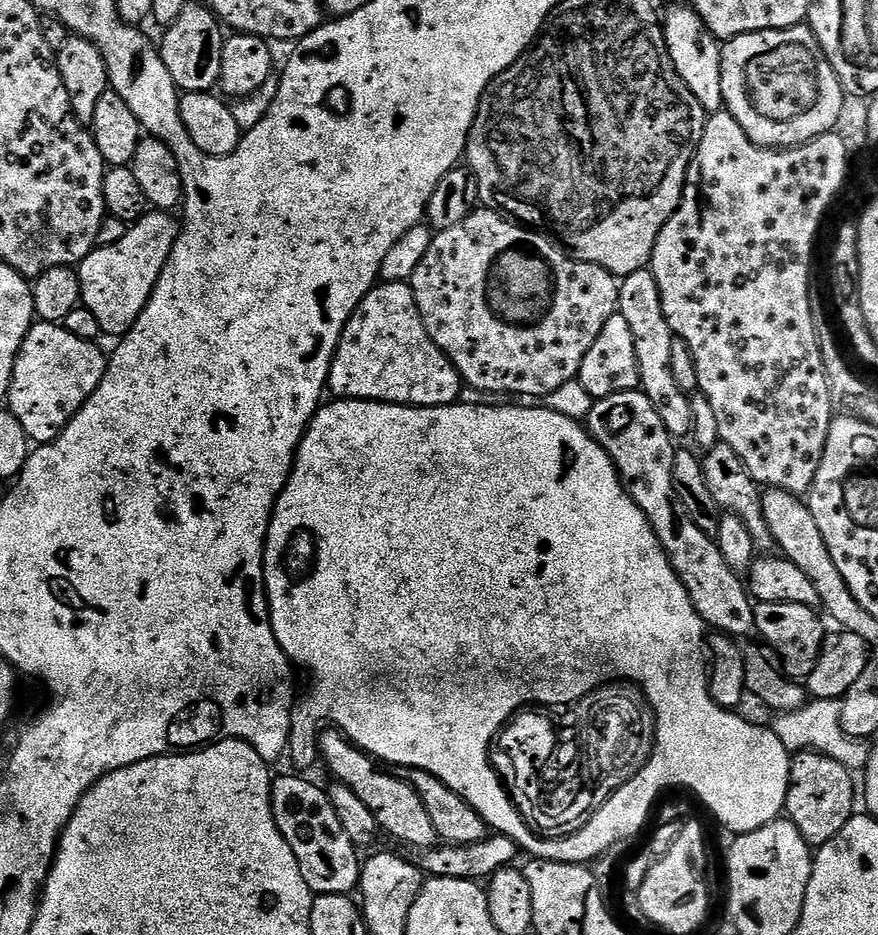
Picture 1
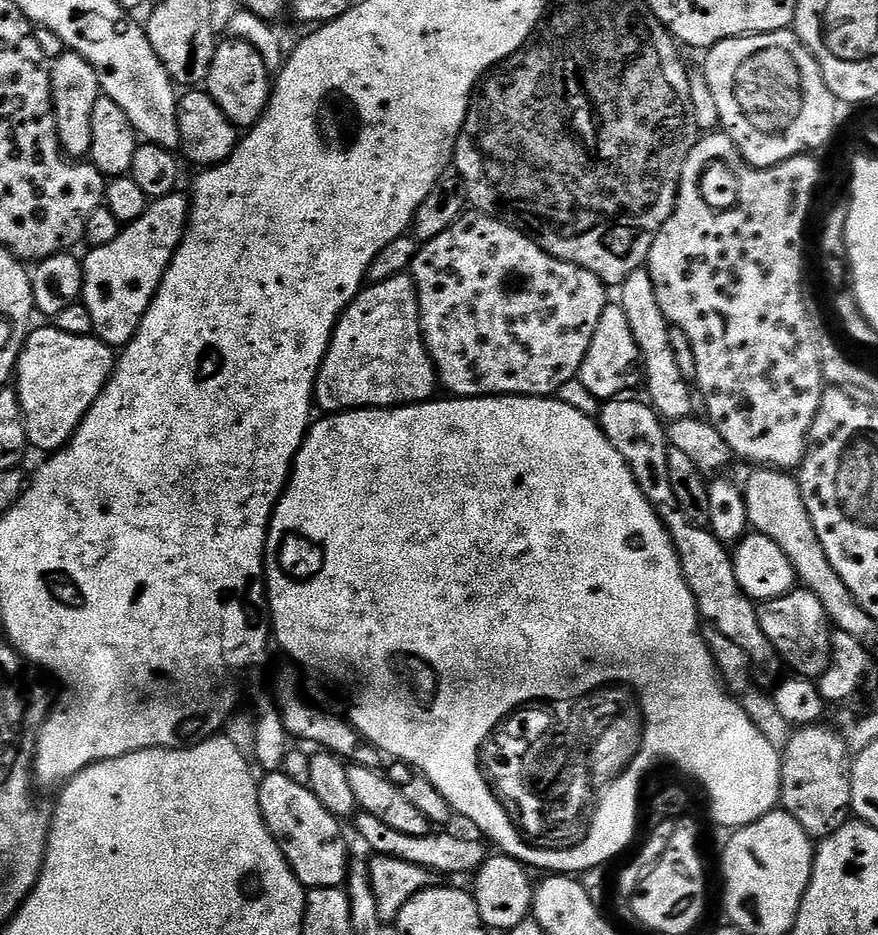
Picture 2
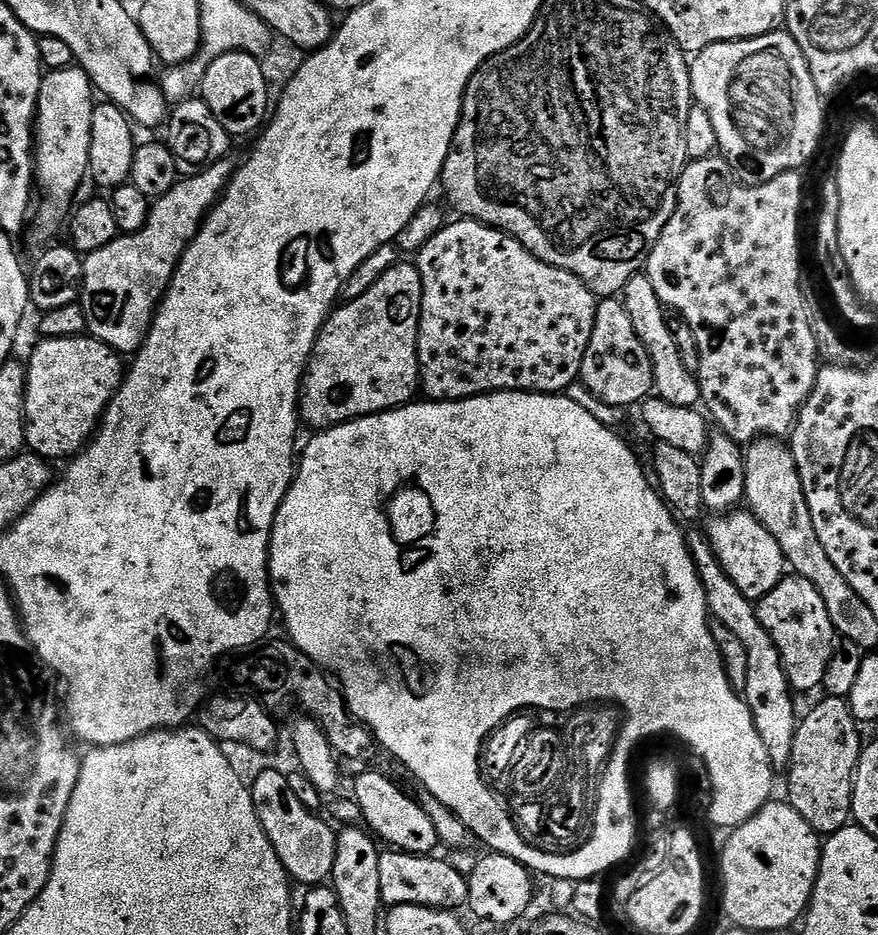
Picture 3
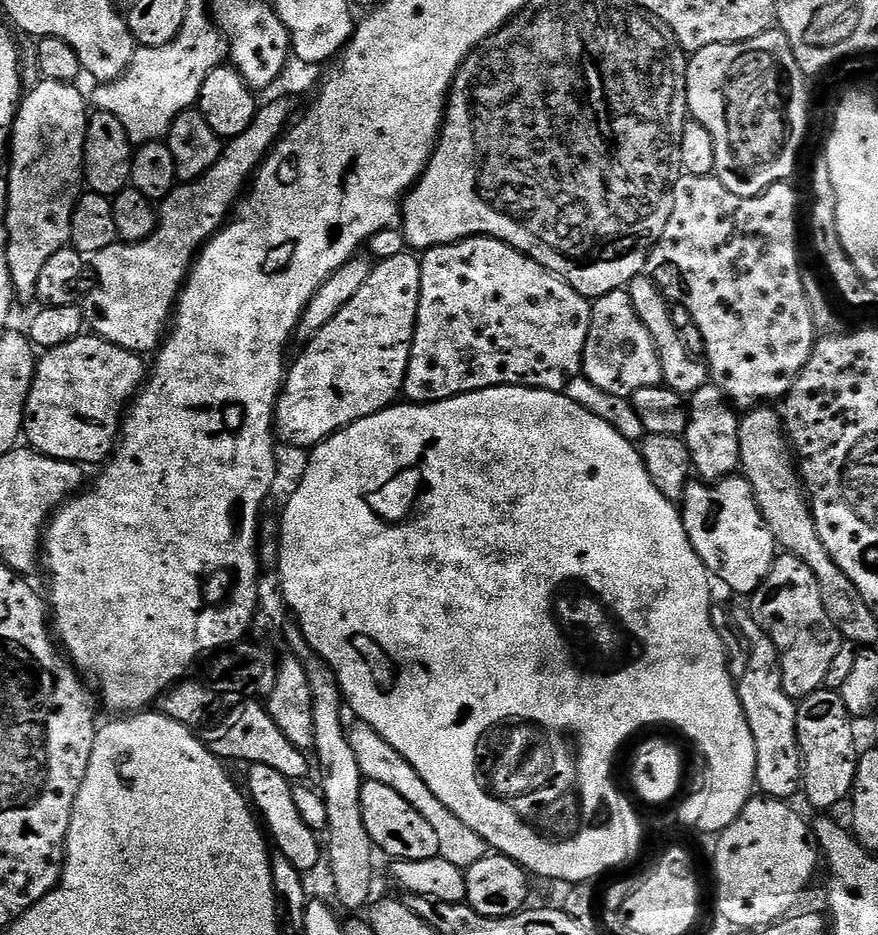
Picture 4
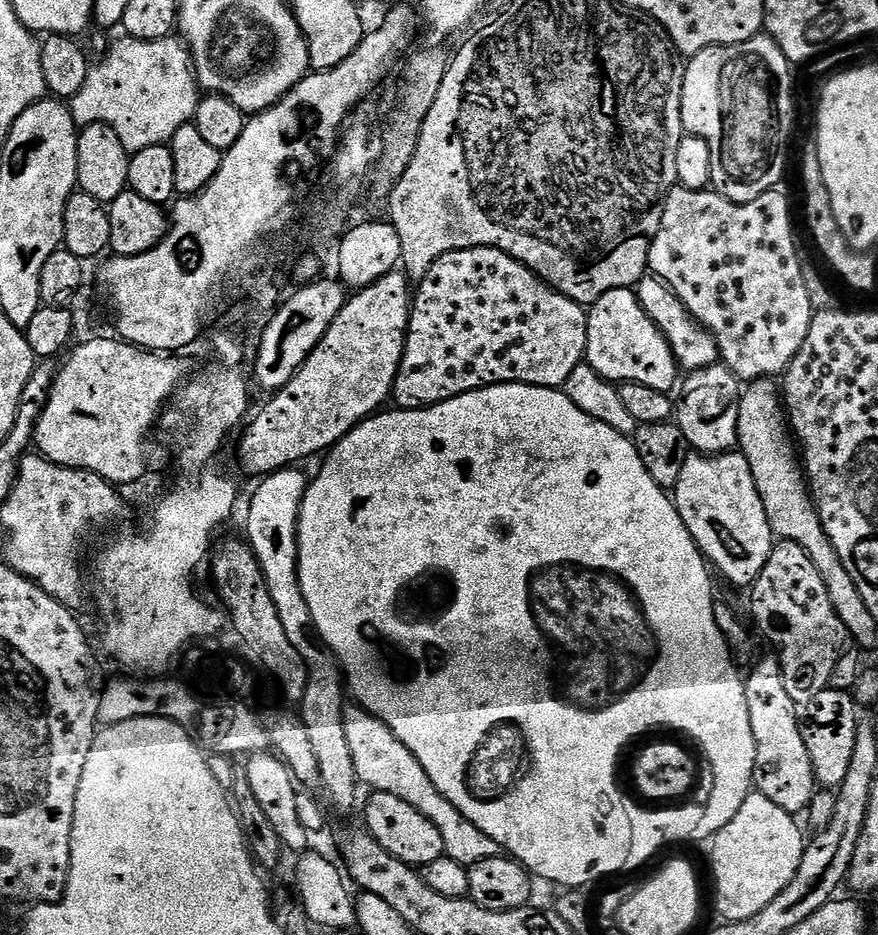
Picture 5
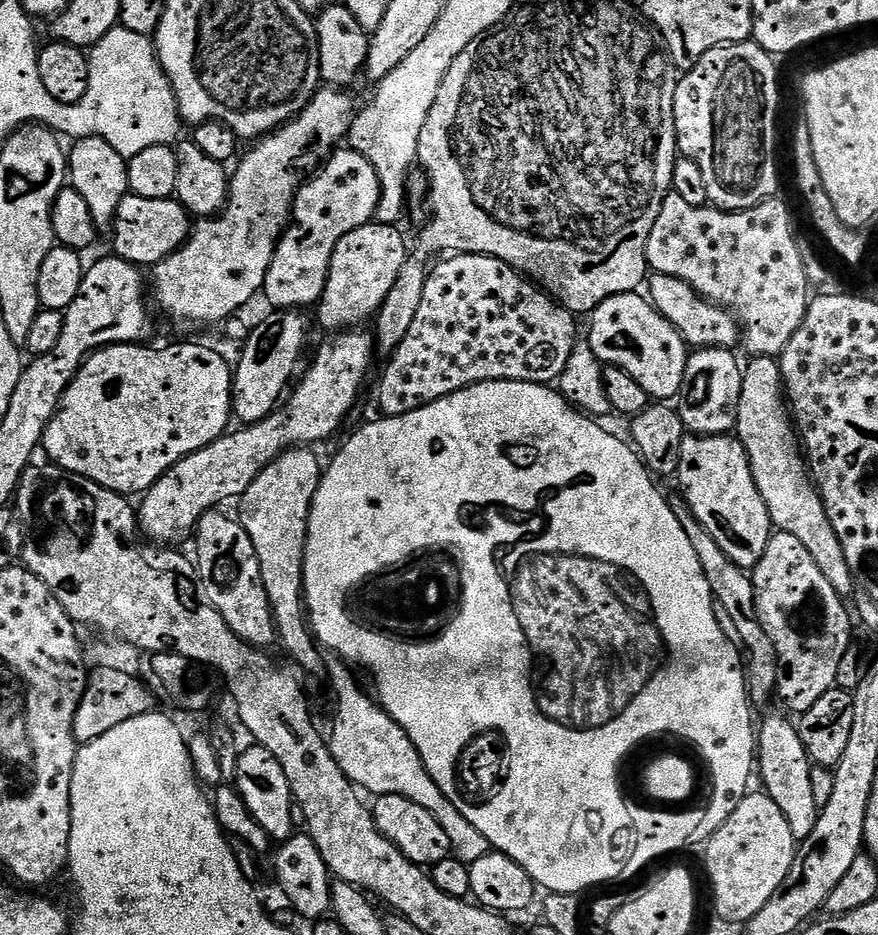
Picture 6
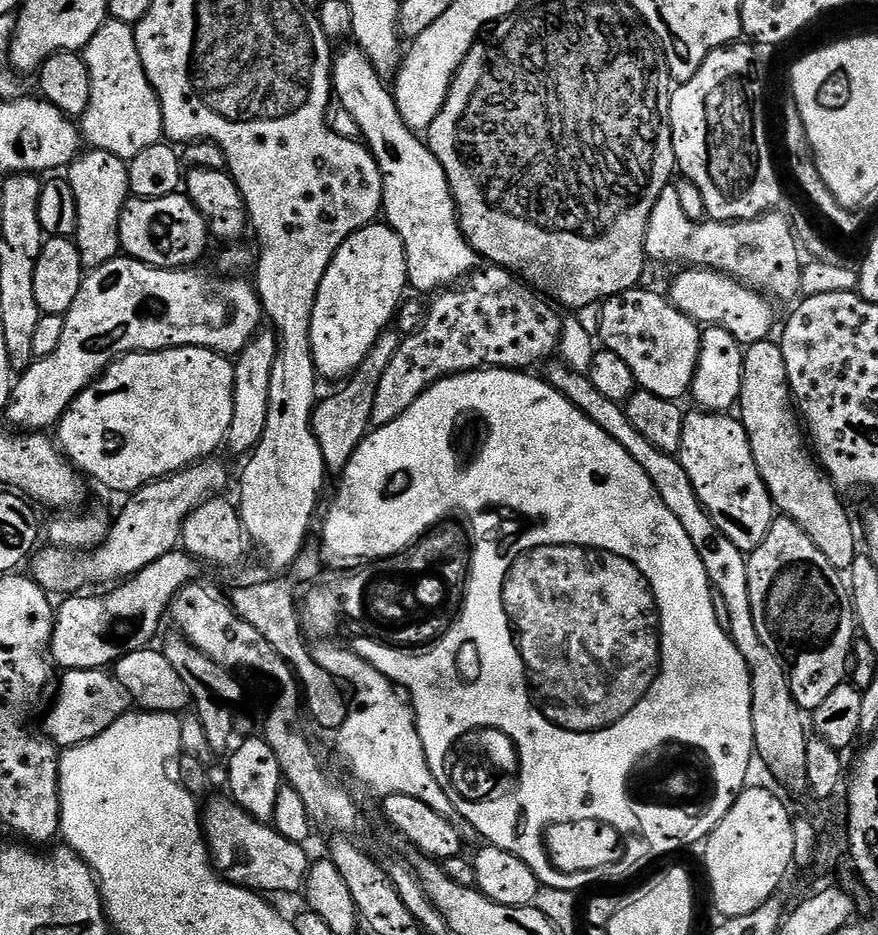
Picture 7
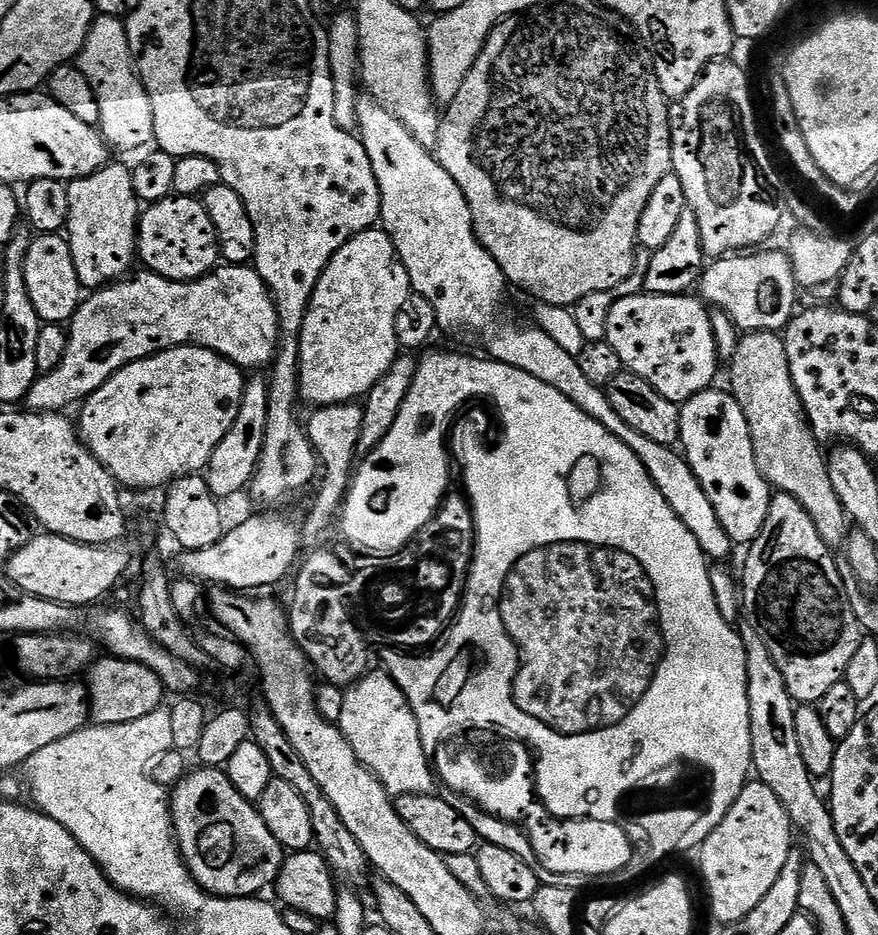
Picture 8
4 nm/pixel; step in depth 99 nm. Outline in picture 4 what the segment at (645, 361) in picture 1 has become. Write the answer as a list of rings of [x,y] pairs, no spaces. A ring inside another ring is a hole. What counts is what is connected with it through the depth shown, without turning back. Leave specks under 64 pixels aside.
[[[638,275],[632,279],[626,291],[630,294],[630,302],[634,302],[638,318],[642,318],[642,326],[646,326],[646,330],[650,330],[650,338],[654,338],[654,346],[662,366],[663,387],[674,390],[682,397],[691,398],[695,392],[702,390],[704,384],[709,383],[707,363],[703,359],[695,360],[694,357],[688,356],[688,348],[672,321],[673,309],[653,280],[648,279],[647,275]]]

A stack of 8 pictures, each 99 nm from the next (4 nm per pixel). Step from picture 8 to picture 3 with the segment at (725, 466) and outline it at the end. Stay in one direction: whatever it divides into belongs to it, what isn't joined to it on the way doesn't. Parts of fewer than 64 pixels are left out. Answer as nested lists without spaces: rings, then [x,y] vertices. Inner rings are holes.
[[[747,510],[716,514],[711,519],[706,527],[706,535],[730,582],[734,582],[744,597],[753,602],[770,594],[770,590],[774,590],[774,586],[778,586],[778,582],[786,575],[784,555],[778,542],[774,542],[770,530],[766,530],[766,526],[762,526],[758,518]]]

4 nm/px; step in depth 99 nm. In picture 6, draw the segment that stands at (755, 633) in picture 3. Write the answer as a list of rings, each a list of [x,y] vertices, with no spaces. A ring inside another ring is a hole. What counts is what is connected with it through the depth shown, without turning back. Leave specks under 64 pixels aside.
[[[787,715],[784,716],[768,716],[761,724],[759,721],[756,732],[758,780],[760,776],[761,782],[764,783],[763,791],[776,803],[778,810],[782,810],[782,814],[786,814],[786,822],[790,822],[790,834],[794,834],[794,838],[799,842],[805,840],[810,834],[810,830],[814,830],[820,817],[820,807],[818,802],[814,802],[814,785],[810,783],[810,774],[814,767],[812,759],[808,756],[806,746],[802,746],[799,727],[793,721],[791,724],[787,720],[787,718],[789,719]]]

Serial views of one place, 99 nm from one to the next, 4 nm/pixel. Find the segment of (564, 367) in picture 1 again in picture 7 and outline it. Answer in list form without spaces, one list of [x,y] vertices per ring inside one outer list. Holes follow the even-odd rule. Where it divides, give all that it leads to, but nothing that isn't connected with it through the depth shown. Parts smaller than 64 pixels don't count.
[[[481,267],[459,286],[441,291],[433,300],[436,301],[428,308],[424,328],[418,329],[413,336],[405,335],[401,339],[398,354],[390,358],[390,366],[386,366],[386,374],[382,374],[378,395],[374,397],[372,424],[376,428],[394,422],[403,412],[410,410],[420,395],[444,376],[476,372],[480,368],[532,370],[535,369],[532,368],[535,364],[543,365],[557,355],[560,347],[561,313],[547,299],[542,298],[535,288],[525,284],[519,276],[506,268]]]

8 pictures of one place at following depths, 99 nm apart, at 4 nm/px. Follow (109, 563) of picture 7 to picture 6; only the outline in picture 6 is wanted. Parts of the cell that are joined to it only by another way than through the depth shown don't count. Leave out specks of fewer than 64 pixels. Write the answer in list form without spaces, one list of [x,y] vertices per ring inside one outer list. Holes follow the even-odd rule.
[[[344,330],[333,340],[328,340],[316,352],[316,361],[303,369],[298,383],[291,389],[290,395],[283,401],[282,406],[270,413],[262,422],[237,427],[227,434],[219,436],[210,446],[182,458],[170,470],[164,472],[162,478],[156,480],[156,485],[143,493],[144,505],[138,508],[138,528],[149,541],[160,546],[172,546],[175,540],[184,540],[193,535],[196,523],[204,517],[207,512],[224,506],[227,500],[235,501],[243,496],[246,490],[250,490],[250,482],[270,466],[283,452],[290,448],[301,446],[316,446],[319,440],[328,440],[340,428],[340,423],[348,416],[348,411],[356,404],[360,396],[360,387],[372,368],[372,356],[374,357],[374,336],[371,331]]]

